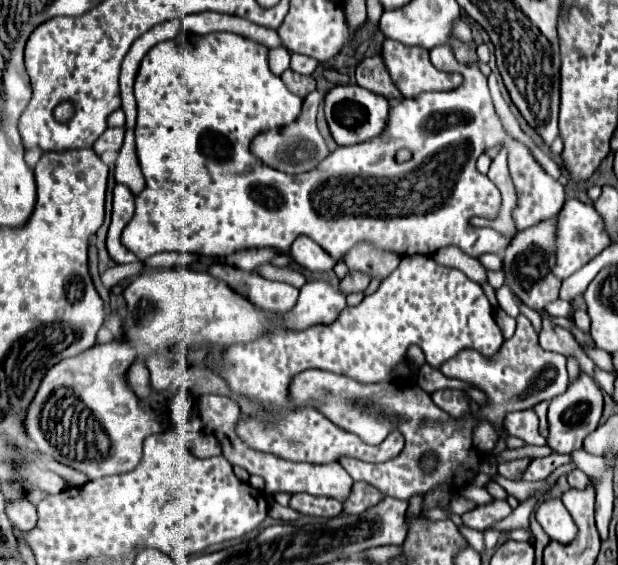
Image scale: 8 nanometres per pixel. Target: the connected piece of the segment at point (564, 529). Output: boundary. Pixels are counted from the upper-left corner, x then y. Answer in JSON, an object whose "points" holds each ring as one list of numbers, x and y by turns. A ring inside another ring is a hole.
{"points":[[548,498,542,504,538,504,536,520,542,524,546,534,560,544,572,542,572,538,578,532,570,512,564,508,560,498]]}

